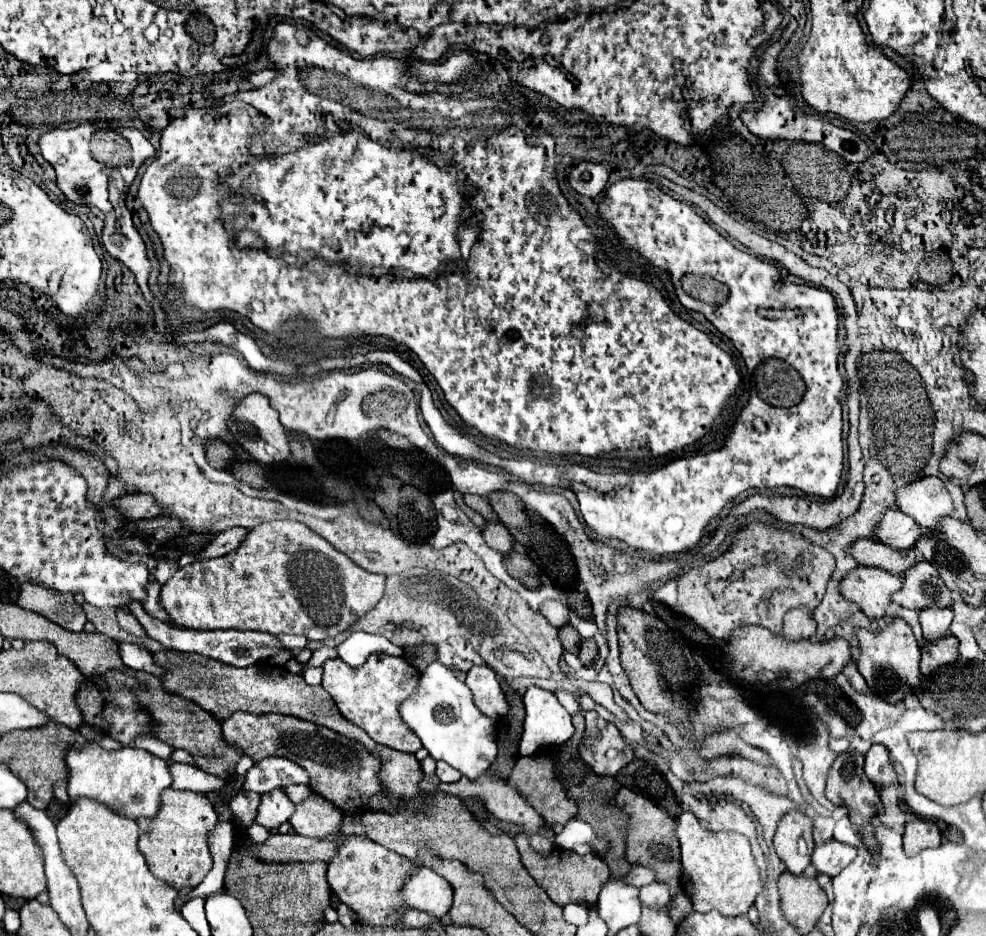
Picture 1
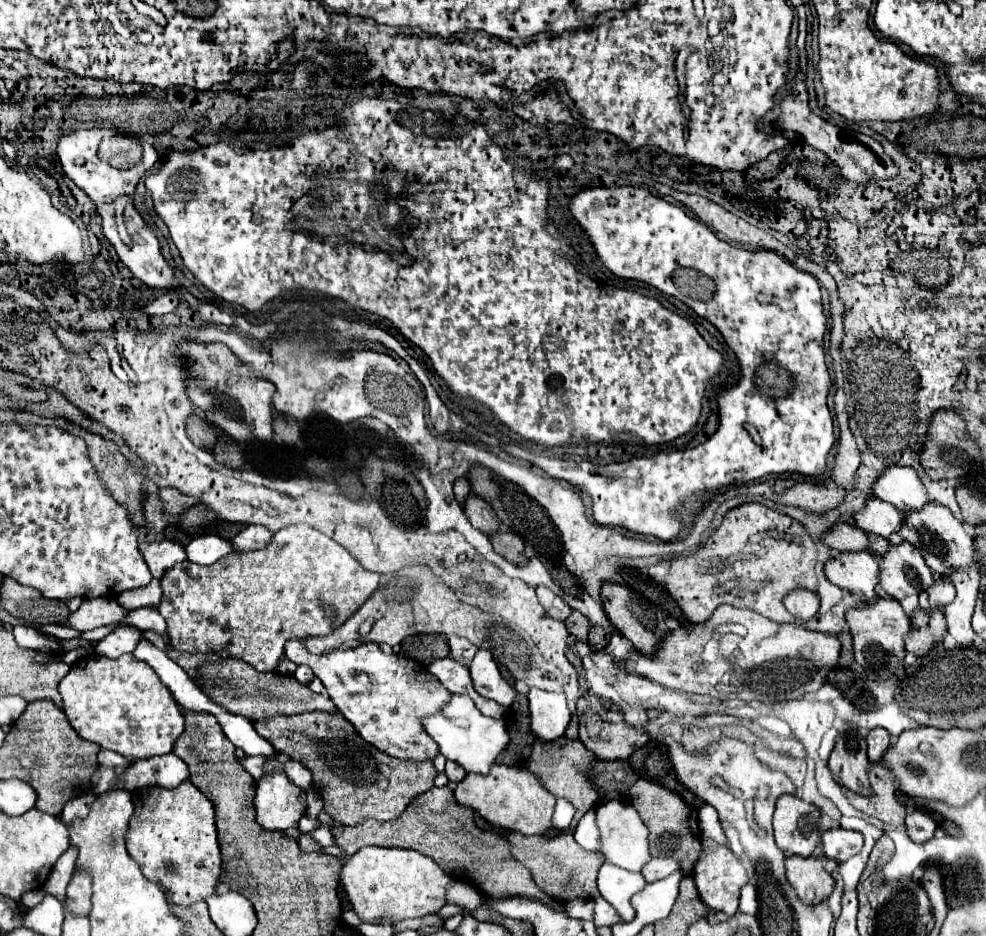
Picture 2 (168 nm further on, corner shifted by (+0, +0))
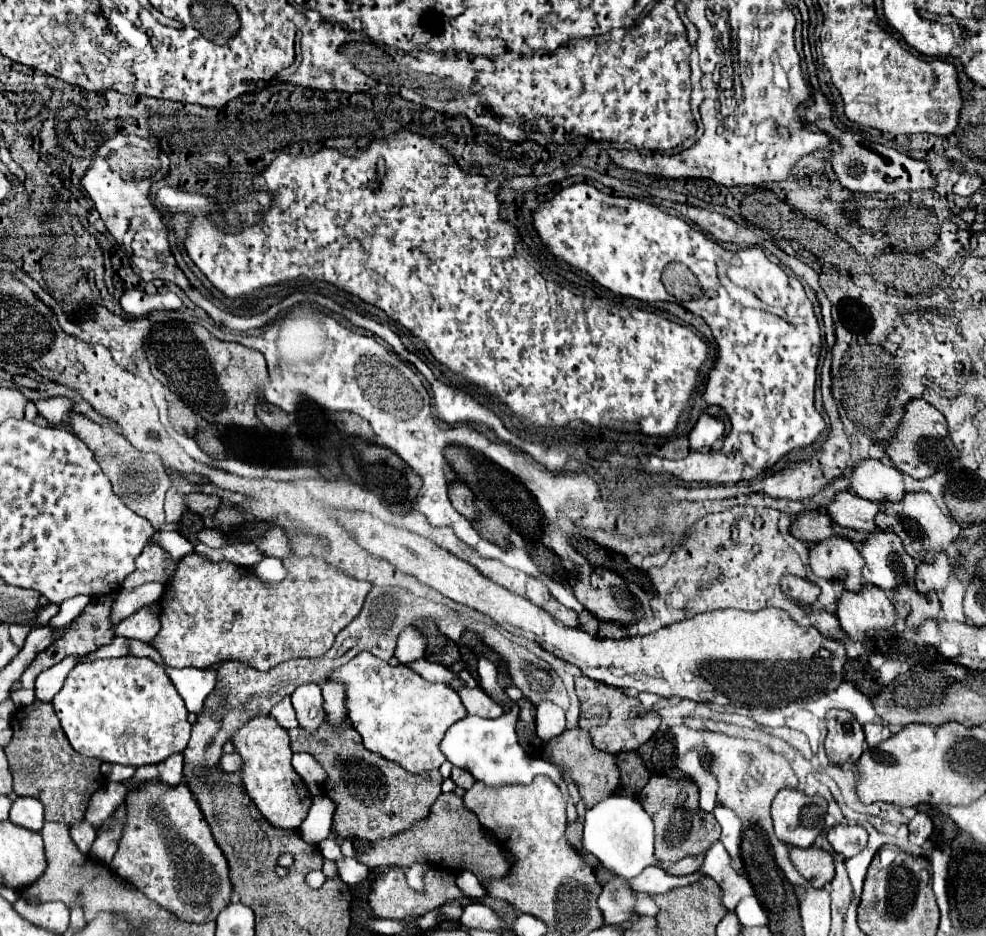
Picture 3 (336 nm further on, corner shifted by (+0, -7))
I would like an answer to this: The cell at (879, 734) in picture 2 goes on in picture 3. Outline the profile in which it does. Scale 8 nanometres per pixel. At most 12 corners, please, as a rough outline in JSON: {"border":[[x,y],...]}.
{"border":[[867,723],[865,739],[869,747],[877,747],[891,737],[887,725]]}

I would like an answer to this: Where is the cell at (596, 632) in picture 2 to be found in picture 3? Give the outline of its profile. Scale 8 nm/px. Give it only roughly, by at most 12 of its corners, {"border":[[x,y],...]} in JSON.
{"border":[[601,623],[597,637],[621,639],[627,627],[619,623]]}

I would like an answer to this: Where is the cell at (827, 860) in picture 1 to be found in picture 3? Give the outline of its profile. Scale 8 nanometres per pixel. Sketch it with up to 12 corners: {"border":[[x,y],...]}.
{"border":[[855,823],[829,829],[835,853],[849,859],[865,847],[867,831]]}

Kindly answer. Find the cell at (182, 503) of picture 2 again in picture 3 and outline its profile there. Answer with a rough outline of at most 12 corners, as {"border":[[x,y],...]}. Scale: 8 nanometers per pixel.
{"border":[[205,493],[185,495],[187,509],[213,517],[221,499]]}

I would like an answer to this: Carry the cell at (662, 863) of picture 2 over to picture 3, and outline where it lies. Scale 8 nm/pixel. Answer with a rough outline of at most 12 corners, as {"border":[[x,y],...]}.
{"border":[[703,855],[685,857],[667,867],[669,875],[689,875],[699,869]]}

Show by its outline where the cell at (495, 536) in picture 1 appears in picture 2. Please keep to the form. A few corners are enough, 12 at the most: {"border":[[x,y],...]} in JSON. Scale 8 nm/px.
{"border":[[469,494],[463,512],[469,522],[485,532],[499,530],[493,508]]}

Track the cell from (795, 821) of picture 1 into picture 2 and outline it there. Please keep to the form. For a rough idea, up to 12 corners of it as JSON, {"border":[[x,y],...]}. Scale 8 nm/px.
{"border":[[795,794],[777,798],[773,830],[787,854],[811,856],[821,810]]}

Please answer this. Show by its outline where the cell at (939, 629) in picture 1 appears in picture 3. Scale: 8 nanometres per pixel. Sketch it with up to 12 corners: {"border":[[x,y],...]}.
{"border":[[945,553],[933,563],[919,563],[919,593],[943,591],[951,577]]}

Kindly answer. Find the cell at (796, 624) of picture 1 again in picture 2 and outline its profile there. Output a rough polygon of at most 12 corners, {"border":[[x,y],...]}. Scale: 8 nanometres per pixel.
{"border":[[805,588],[785,594],[783,604],[799,620],[819,610],[819,596]]}

